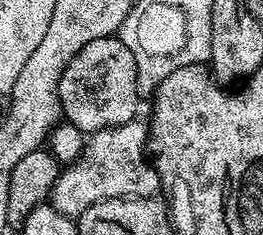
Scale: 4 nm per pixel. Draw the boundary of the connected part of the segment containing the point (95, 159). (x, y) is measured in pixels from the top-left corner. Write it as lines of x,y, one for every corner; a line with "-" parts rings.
146,121
110,126
90,135
76,161
64,165
51,190
49,204
65,216
78,219
85,208
110,198
154,198
160,193
159,177
149,157

